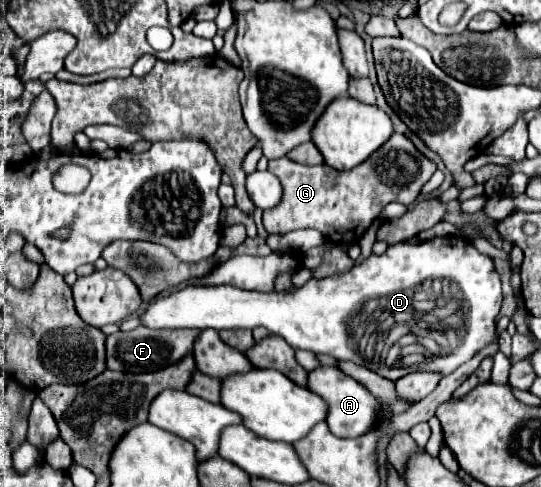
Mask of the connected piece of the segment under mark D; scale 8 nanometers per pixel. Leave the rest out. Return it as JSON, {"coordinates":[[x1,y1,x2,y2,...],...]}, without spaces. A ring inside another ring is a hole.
{"coordinates":[[455,236,449,238,433,238,429,242,419,242,419,244,395,244,389,246,385,254,375,256,371,254,369,258,365,258,361,264,353,266,349,272,345,274,335,274,335,276,327,276,321,280,309,280,305,282,301,288,293,288,293,290,285,290,285,292,249,292,249,290,241,290,229,284,221,284,221,286,185,286,181,290,169,292,167,296,157,296,149,308,139,316,141,326,147,326,151,330,179,330,179,328,195,328,195,330,205,330,205,328,213,328,213,330,229,330,229,328,247,328,253,330,255,326,265,326,271,334,277,334,281,338,285,338,285,342,293,348,301,348,301,350,311,350,311,352,321,352,321,354,329,354,337,360,351,360,355,364,363,364,365,368,369,368,371,372,397,382,399,378,411,374,411,372,437,372,437,374,451,374,453,370,459,368,459,364,469,362,477,352,481,352,483,348,487,348,491,344,491,340,495,338,495,318,499,314,501,308,501,280,499,274,493,266,493,260,487,254,481,254,471,242,465,240,457,240],[405,336,409,336,409,344,403,344]]}

